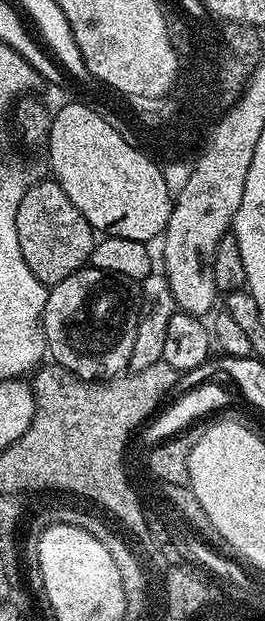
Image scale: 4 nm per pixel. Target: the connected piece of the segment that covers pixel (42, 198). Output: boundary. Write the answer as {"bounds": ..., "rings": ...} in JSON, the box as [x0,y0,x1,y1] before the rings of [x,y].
{"bounds":[16,181,98,289],"rings":[[[54,181],[48,183],[33,182],[22,197],[16,214],[18,245],[22,248],[22,257],[30,265],[30,273],[38,277],[44,286],[51,289],[56,283],[66,281],[74,272],[80,270],[91,260],[92,248],[98,239],[92,226],[74,209],[74,201]]]}

